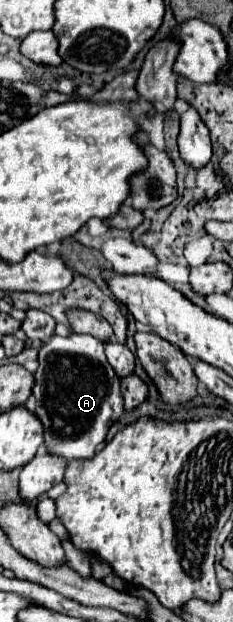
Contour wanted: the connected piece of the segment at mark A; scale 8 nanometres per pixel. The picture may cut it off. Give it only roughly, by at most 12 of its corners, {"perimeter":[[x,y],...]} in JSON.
{"perimeter":[[51,336],[35,414],[47,452],[93,458],[125,412],[105,344]]}

